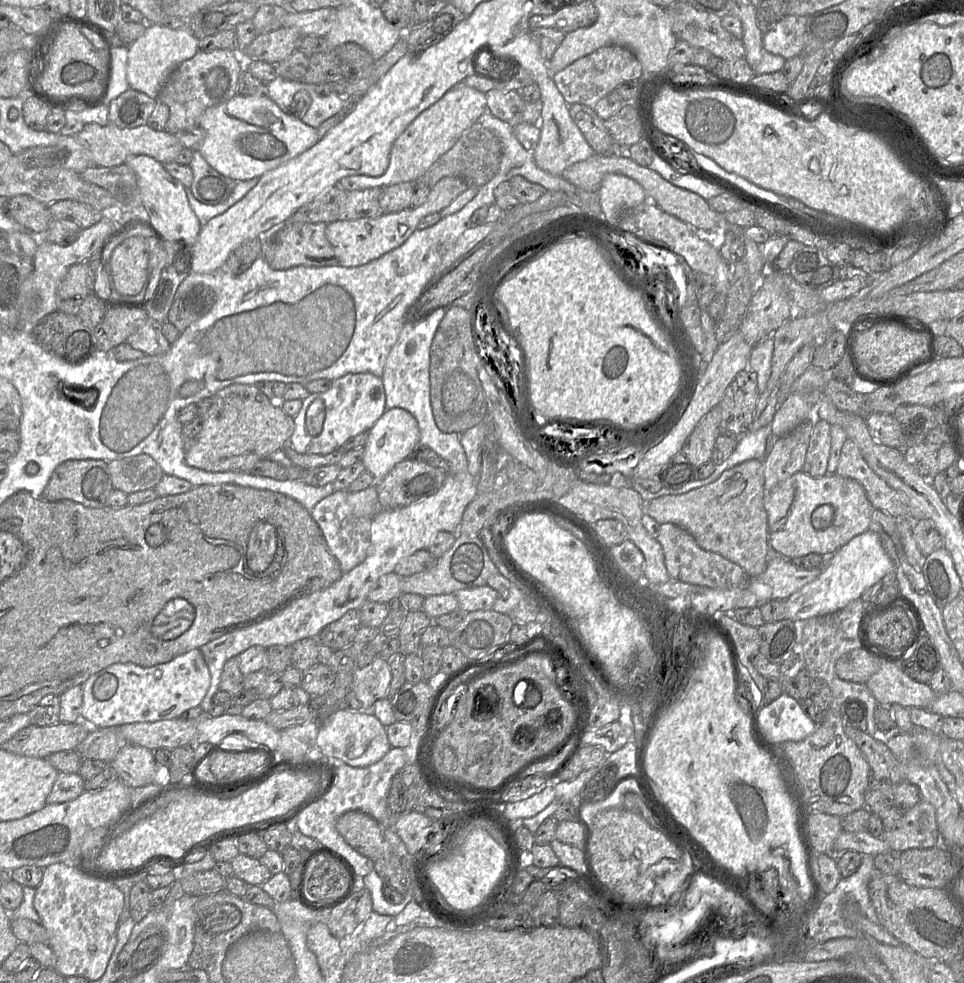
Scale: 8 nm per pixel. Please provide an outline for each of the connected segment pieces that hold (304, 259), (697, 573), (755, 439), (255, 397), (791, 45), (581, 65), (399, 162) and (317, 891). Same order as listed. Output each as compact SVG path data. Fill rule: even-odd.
M289 220L273 226L257 238L261 242L262 257L274 270L288 270L297 266L337 266L333 247L325 236L325 223L290 223Z
M672 523L661 524L656 539L662 546L670 579L711 589L727 590L745 587L751 578L739 565L717 553L702 549L695 539L680 526Z
M768 424L755 432L747 432L746 434L739 437L738 445L737 445L736 449L734 450L734 452L730 455L730 457L728 459L726 459L725 461L723 461L721 464L716 465L714 472L709 477L702 479L702 480L696 480L696 479L692 480L692 481L688 482L687 484L685 484L684 486L682 486L680 488L676 488L676 489L662 487L656 493L651 493L646 490L640 490L639 492L641 494L641 497L644 500L644 502L646 503L652 499L655 499L655 498L658 498L658 497L661 497L664 495L680 495L680 494L689 492L690 490L708 485L708 484L716 481L724 471L731 469L734 466L736 466L742 462L745 462L748 460L763 460L769 454L769 452L771 451L773 445L775 444L775 442L778 438L780 438L780 437L775 437L773 435L771 424Z
M232 384L213 397L202 430L195 437L195 443L185 452L186 463L194 468L210 472L248 471L259 460L267 459L272 452L282 449L294 431L293 417L284 413L280 403L267 398L256 385Z
M786 15L763 34L764 50L785 59L803 55L807 16Z
M607 45L584 56L551 77L568 105L583 104L594 107L603 97L618 86L637 80L643 75L642 65L634 53L624 46Z
M463 83L448 91L437 102L422 111L393 142L389 164L380 176L352 175L340 179L336 186L343 190L364 190L388 187L402 182L420 179L443 154L456 143L459 137L487 110L485 93Z
M320 854L309 863L304 873L302 890L308 901L324 904L340 897L348 883L346 869L332 857Z

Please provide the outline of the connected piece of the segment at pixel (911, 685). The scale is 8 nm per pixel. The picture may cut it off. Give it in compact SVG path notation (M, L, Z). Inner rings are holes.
M883 661L865 683L879 704L928 708L937 694L927 683L910 678L899 663Z

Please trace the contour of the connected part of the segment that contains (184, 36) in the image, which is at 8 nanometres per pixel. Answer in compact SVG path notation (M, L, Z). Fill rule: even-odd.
M147 24L143 35L128 45L126 78L129 87L157 99L171 72L198 51L198 39L188 29L170 29L159 24Z

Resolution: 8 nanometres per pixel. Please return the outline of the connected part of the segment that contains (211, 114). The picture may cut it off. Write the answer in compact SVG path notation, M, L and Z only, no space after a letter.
M237 94L224 103L206 109L201 117L200 127L204 131L204 139L198 151L213 169L235 181L260 178L264 173L302 154L320 140L315 128L305 125L291 113L282 111L268 96Z

